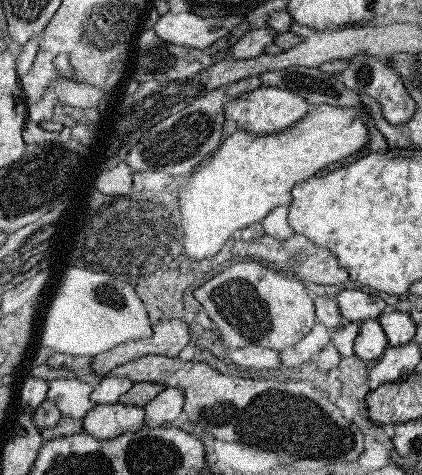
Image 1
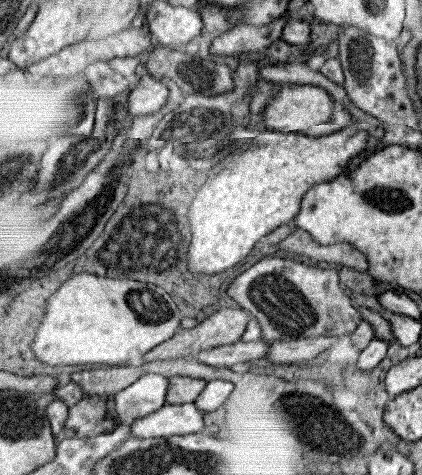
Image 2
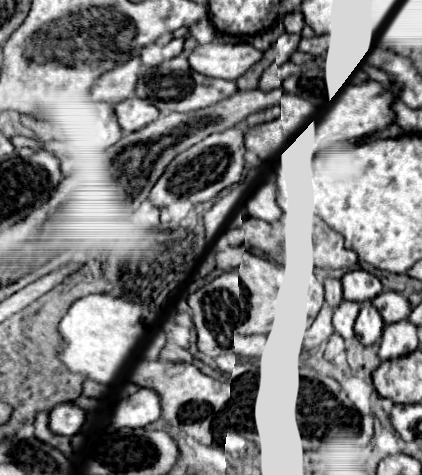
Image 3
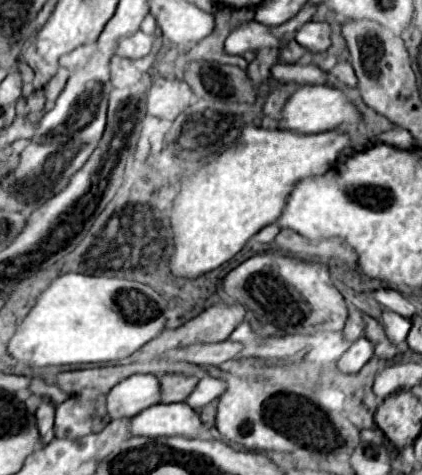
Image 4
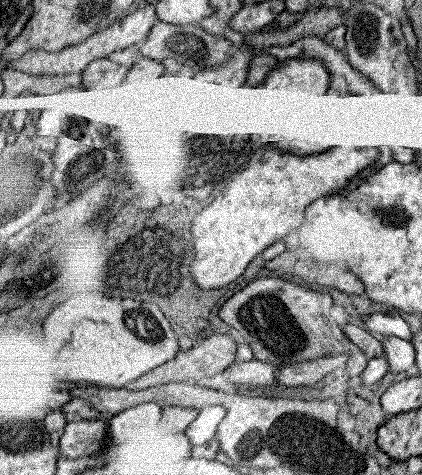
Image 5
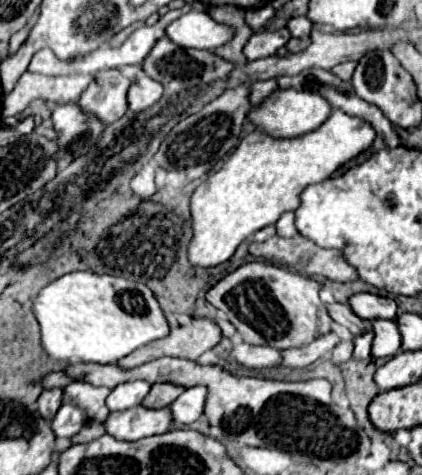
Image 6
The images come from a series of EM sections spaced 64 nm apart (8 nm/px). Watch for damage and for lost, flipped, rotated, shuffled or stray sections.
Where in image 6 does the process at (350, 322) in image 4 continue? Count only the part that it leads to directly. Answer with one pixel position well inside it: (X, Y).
(344, 351)

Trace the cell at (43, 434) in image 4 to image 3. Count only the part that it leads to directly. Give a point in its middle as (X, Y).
(67, 419)

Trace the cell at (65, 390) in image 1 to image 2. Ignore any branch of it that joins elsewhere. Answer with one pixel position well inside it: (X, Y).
(71, 394)

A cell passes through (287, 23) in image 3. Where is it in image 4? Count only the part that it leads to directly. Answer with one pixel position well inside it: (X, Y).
(315, 37)

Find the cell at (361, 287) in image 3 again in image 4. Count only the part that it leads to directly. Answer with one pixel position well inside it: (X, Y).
(388, 298)

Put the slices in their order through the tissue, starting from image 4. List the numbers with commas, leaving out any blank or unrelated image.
4, 2, 5, 6, 1, 3

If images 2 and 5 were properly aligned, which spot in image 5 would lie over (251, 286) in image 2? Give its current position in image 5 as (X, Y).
(248, 304)

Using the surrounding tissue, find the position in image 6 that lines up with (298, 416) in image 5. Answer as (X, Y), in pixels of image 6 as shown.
(289, 395)

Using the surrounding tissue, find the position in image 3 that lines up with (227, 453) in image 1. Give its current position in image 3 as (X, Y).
(208, 453)

